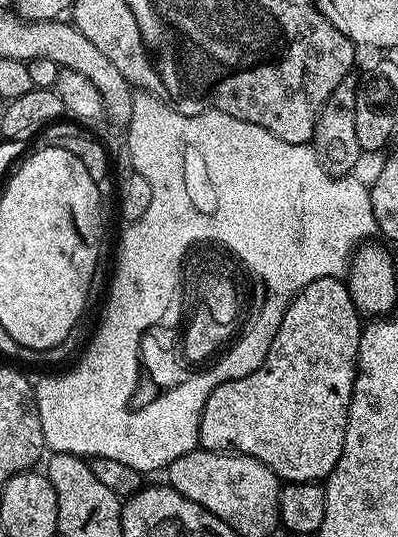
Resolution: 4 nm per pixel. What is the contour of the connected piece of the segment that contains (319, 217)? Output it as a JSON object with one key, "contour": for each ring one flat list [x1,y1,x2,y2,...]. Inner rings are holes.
{"contour":[[134,90,131,117,127,124,129,130,129,159,133,162,132,170,136,174,147,177,151,184,153,196,147,213,138,223,130,223,121,235,121,248,117,251,117,272,113,275,113,284,109,287,109,300,105,303,105,311,99,329,89,343,89,352,78,361,77,367,70,369,66,375,49,375,46,379,36,380,33,392,37,398,39,409,39,425,43,425,45,446,53,453,80,455,86,461,94,459,110,459,122,465,131,465,131,469,142,473,148,471,164,472,183,453,198,450,199,425,203,405,207,405,207,397,215,388,232,379,247,377,255,373,265,364,267,353,275,341,275,333,279,333,279,325,291,305,291,301,311,281,319,281,323,277,332,279,344,276,353,262,355,252,366,241,378,234,377,218,373,202,369,196,370,188,365,187,353,175,332,176,321,162,321,156,312,146,300,143,291,145,275,133,263,129,259,125,251,125,251,121,243,121,239,117,231,117,222,111,205,111,202,115,184,115,163,102,150,91],[189,243,209,243,209,247,229,247,229,251,237,251,253,271,261,271,265,279,269,279,269,299,265,299,265,311,261,311,261,319,257,323,205,323,201,327,201,335,209,335,209,339,201,339,205,343,205,351,193,351,193,323,169,323,169,307,173,307,173,299,177,299,177,267,181,267,181,255,185,255,185,247]]}

